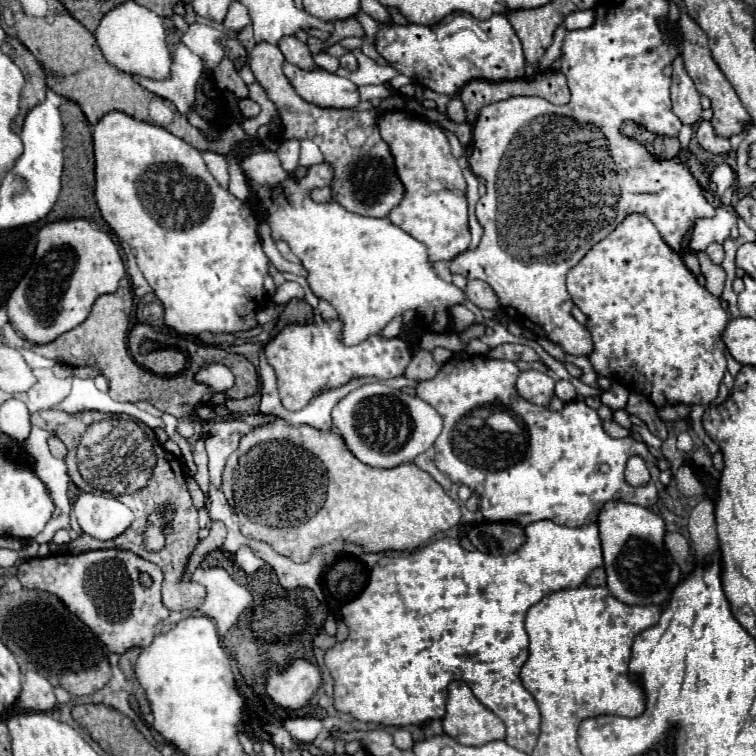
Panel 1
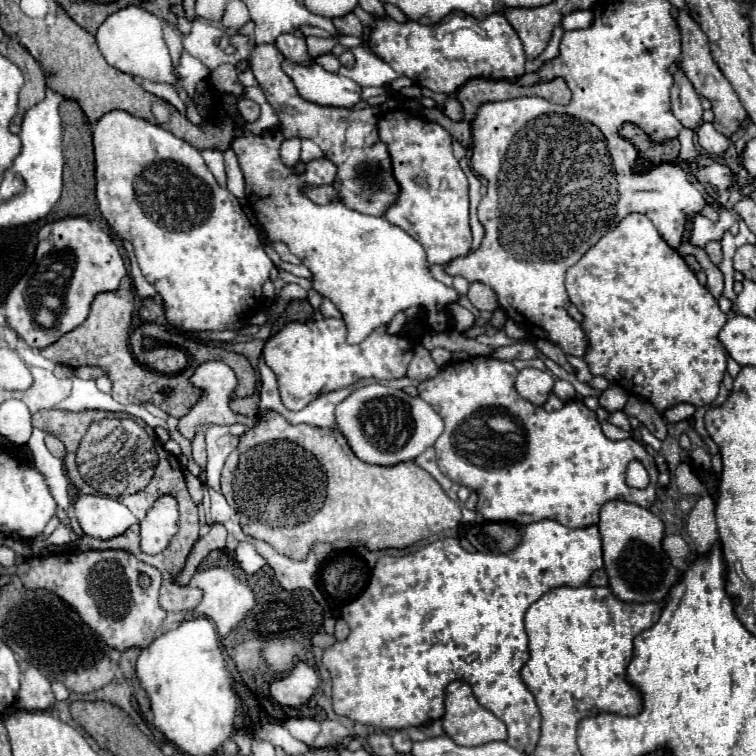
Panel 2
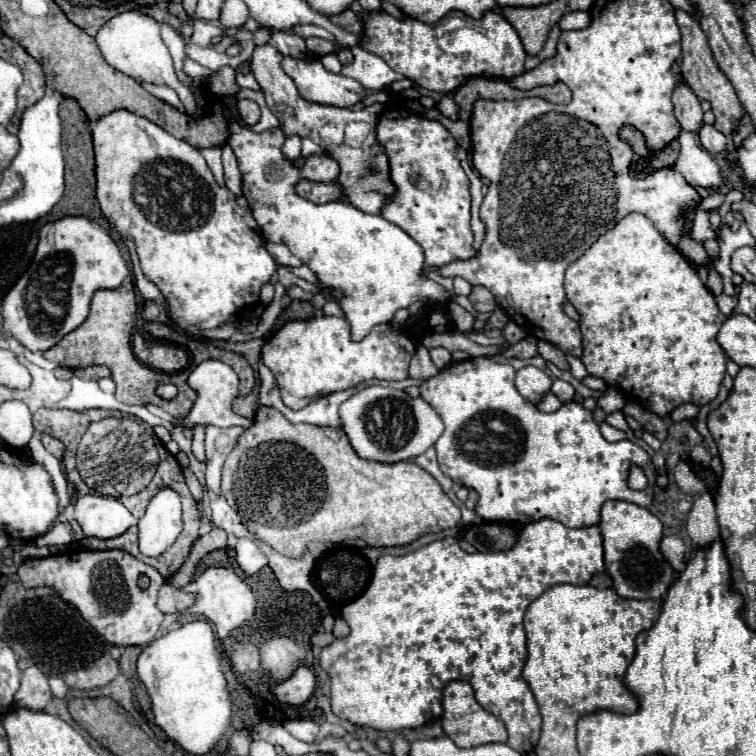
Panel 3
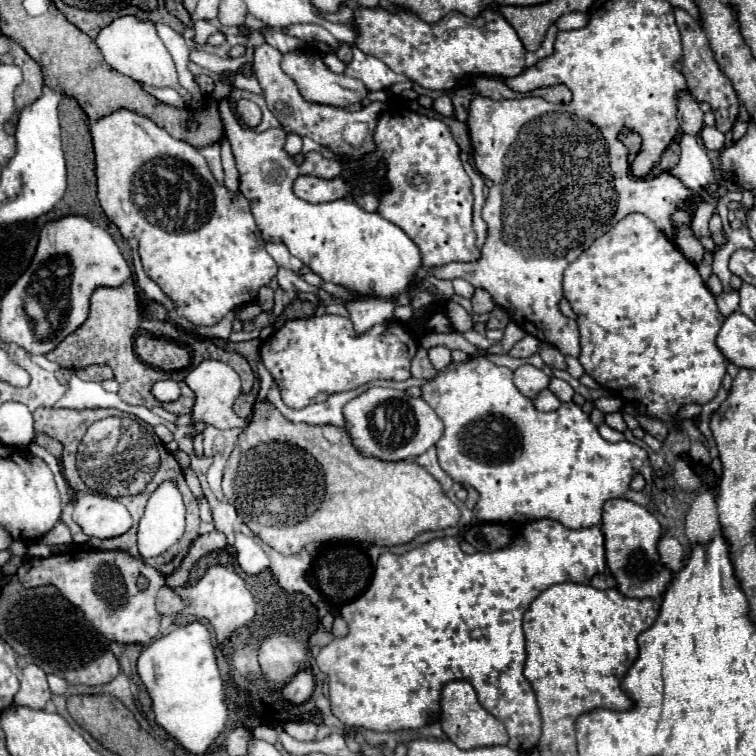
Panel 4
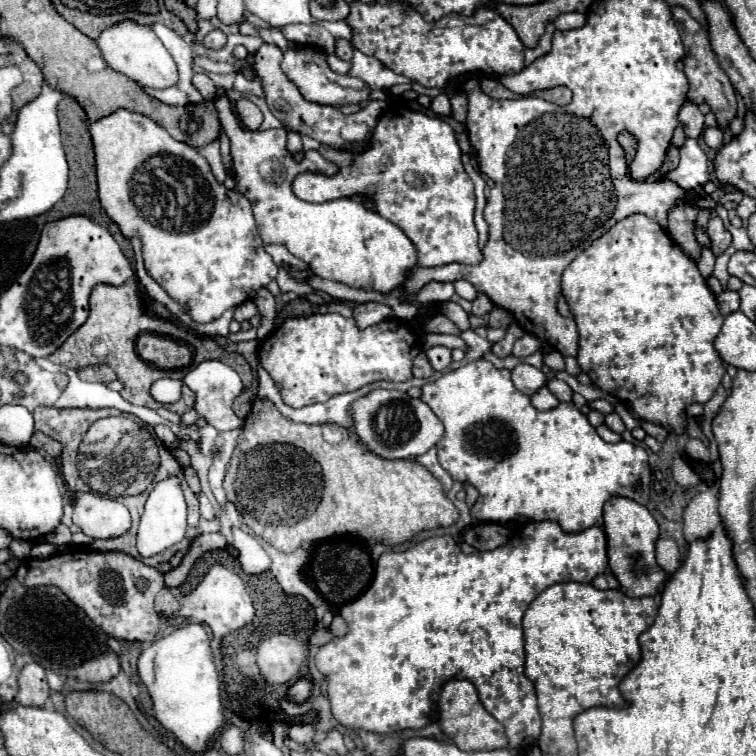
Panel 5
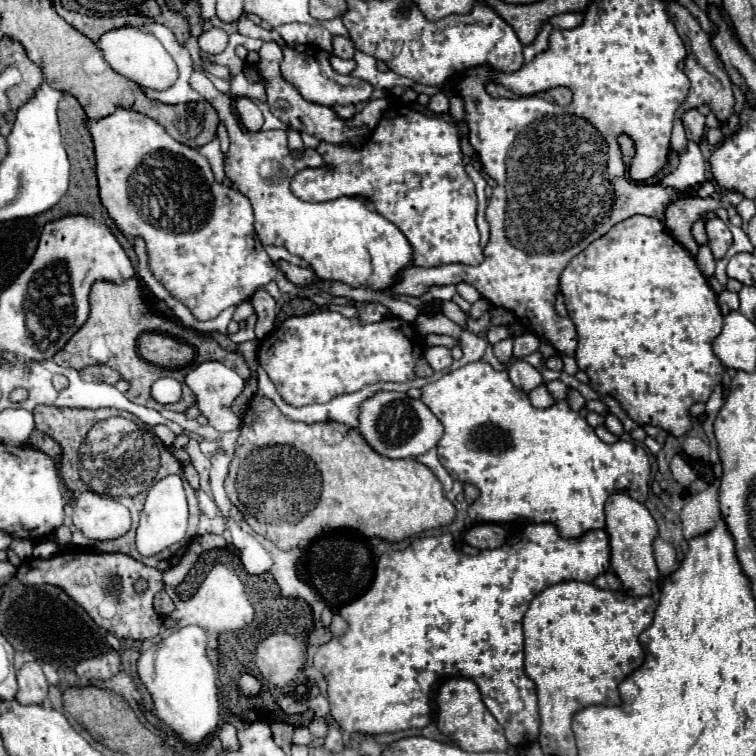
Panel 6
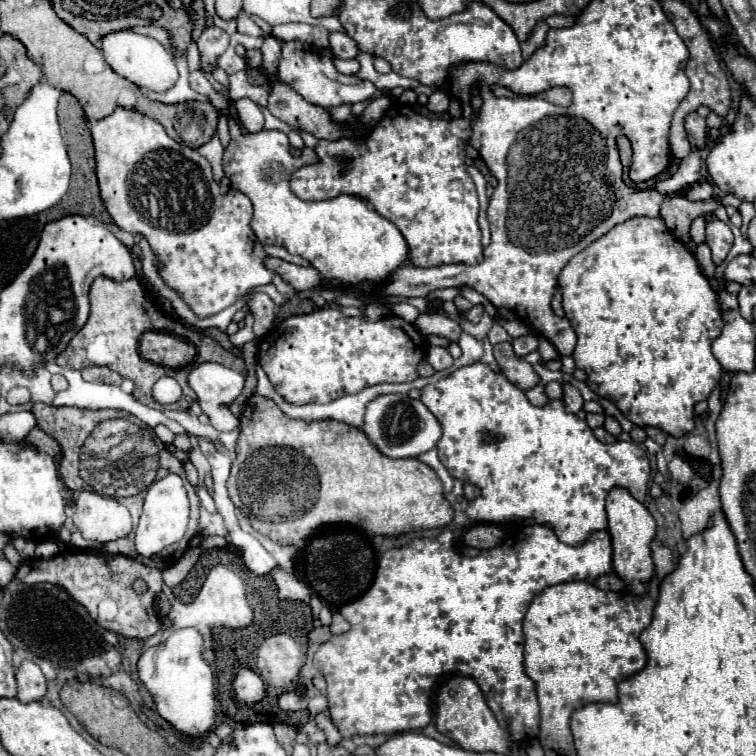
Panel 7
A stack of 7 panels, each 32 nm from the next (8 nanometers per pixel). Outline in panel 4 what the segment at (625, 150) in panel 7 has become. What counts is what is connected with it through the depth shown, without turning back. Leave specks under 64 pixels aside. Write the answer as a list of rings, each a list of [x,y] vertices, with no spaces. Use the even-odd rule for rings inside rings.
[[[622,130],[620,136],[618,136],[618,140],[628,148],[628,160],[632,162],[634,156],[638,154],[638,150],[640,150],[640,136],[634,134],[634,132],[630,132],[630,130]]]

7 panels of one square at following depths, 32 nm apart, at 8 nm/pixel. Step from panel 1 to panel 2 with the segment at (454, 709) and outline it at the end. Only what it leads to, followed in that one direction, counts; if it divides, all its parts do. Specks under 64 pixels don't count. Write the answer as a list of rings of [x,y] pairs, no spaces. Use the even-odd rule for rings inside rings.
[[[462,680],[450,682],[448,688],[446,688],[444,706],[446,706],[446,712],[442,716],[444,732],[458,746],[480,746],[480,744],[488,744],[488,742],[496,742],[496,740],[500,740],[500,742],[506,740],[506,726],[504,726],[504,722],[478,704],[478,700],[474,698],[474,692],[472,692],[468,682],[462,682]]]

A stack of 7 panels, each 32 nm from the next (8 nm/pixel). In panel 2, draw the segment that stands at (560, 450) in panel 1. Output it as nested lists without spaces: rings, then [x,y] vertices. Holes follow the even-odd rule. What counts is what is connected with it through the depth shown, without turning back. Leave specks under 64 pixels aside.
[[[478,356],[478,358],[468,358],[468,360],[450,362],[450,364],[446,364],[446,366],[438,372],[438,376],[434,376],[434,378],[430,378],[430,380],[424,380],[424,382],[418,386],[420,398],[426,400],[426,402],[442,416],[442,420],[444,420],[444,432],[442,432],[442,436],[440,436],[440,438],[436,440],[436,444],[434,444],[438,468],[440,468],[452,482],[462,484],[462,486],[470,486],[472,490],[478,492],[480,498],[478,498],[478,504],[476,504],[476,512],[480,512],[480,514],[482,514],[486,520],[490,520],[490,522],[522,522],[522,518],[524,518],[524,524],[530,524],[530,522],[538,522],[538,520],[550,518],[550,520],[556,520],[556,522],[560,522],[560,524],[564,524],[564,526],[568,526],[568,528],[582,528],[582,526],[588,526],[588,524],[598,524],[598,520],[600,520],[600,518],[598,518],[598,516],[600,516],[600,508],[602,508],[602,504],[608,502],[608,500],[624,500],[624,502],[632,502],[632,504],[650,508],[650,504],[654,502],[654,496],[656,496],[656,494],[654,494],[654,484],[656,484],[656,478],[658,478],[658,470],[656,470],[654,458],[644,450],[644,446],[638,444],[638,442],[632,440],[632,438],[618,440],[618,442],[608,440],[608,438],[602,434],[602,430],[600,430],[600,424],[598,424],[598,420],[596,420],[596,414],[594,414],[592,410],[588,410],[582,402],[572,400],[572,402],[564,404],[562,410],[556,410],[556,412],[546,412],[546,410],[542,410],[540,406],[534,406],[532,402],[524,400],[524,398],[516,392],[516,388],[514,388],[516,374],[518,374],[518,370],[516,370],[510,362],[496,360],[496,358],[490,358],[490,356]],[[482,410],[506,412],[506,414],[510,414],[512,418],[518,418],[518,424],[520,424],[524,430],[520,430],[520,432],[516,432],[516,434],[496,434],[496,432],[492,432],[488,426],[474,426],[474,414],[476,414],[476,412],[482,412]],[[632,460],[642,462],[642,464],[646,466],[646,470],[648,470],[650,484],[648,484],[648,488],[644,488],[644,490],[634,490],[634,488],[628,488],[628,484],[626,484],[626,468],[628,468],[628,464],[630,464]]]

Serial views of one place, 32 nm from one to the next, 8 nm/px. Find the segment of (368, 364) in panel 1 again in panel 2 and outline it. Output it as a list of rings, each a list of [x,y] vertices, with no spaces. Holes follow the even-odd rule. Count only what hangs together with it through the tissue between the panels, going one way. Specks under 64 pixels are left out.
[[[318,318],[310,322],[290,322],[286,324],[276,336],[266,340],[264,344],[264,362],[274,370],[278,378],[278,388],[282,402],[288,410],[302,410],[306,404],[310,404],[312,398],[334,392],[336,388],[348,388],[348,384],[354,384],[362,378],[376,378],[376,380],[394,380],[406,376],[406,362],[412,358],[412,344],[396,334],[388,334],[386,326],[376,328],[364,342],[360,344],[348,344],[346,342],[346,324],[342,318]]]

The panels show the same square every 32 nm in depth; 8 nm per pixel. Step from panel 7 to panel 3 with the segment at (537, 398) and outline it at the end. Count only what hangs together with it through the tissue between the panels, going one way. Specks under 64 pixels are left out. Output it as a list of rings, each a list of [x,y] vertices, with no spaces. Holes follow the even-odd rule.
[[[546,392],[542,398],[540,398],[540,404],[536,404],[542,412],[554,412],[562,406],[562,402],[552,394],[552,392]]]

